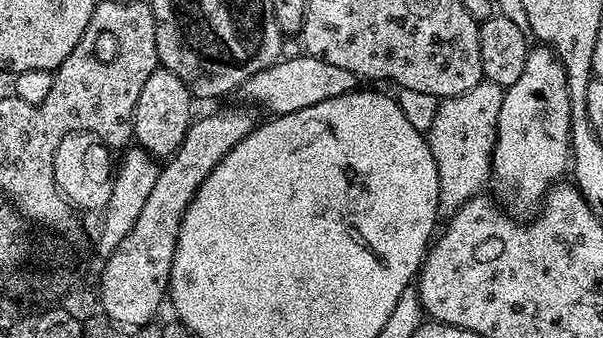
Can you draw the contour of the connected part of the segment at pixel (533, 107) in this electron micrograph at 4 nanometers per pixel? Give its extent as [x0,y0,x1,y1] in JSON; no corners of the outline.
[491,47,571,211]

